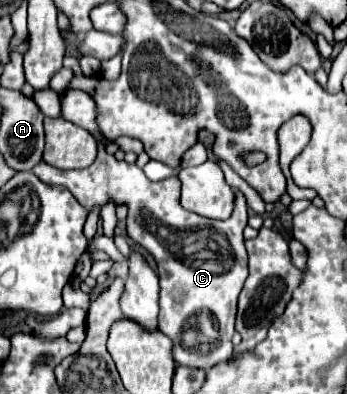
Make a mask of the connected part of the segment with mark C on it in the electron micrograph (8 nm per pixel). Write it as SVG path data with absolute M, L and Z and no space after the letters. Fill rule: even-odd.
M69 91L63 99L61 99L61 117L67 121L73 121L75 125L91 131L95 135L95 139L99 141L99 153L97 159L91 167L87 169L69 169L69 171L61 171L53 165L47 165L45 161L41 161L39 165L33 167L33 173L47 185L63 185L67 187L77 199L79 203L85 205L85 209L91 209L93 205L103 207L109 199L115 199L115 203L125 203L129 207L129 215L127 215L127 235L137 241L139 245L143 245L157 261L159 267L159 285L161 285L161 293L159 293L159 329L173 341L173 357L179 365L187 365L187 367L197 367L197 369L211 369L211 365L223 363L231 357L233 353L233 343L231 337L235 333L235 313L237 313L237 297L243 289L243 283L247 279L247 251L243 245L243 229L247 225L247 205L245 205L245 195L241 191L235 191L235 207L229 219L225 221L215 221L215 219L207 219L201 217L197 213L191 213L187 209L181 207L179 203L179 179L177 177L167 177L163 181L149 181L143 171L137 165L127 165L125 161L117 161L113 155L105 153L105 145L101 143L101 133L99 127L95 125L95 103L91 101L91 97L87 97L87 93L83 91ZM199 313L199 317L207 317L211 315L213 319L213 331L211 335L205 335L201 331L195 331L191 317Z

